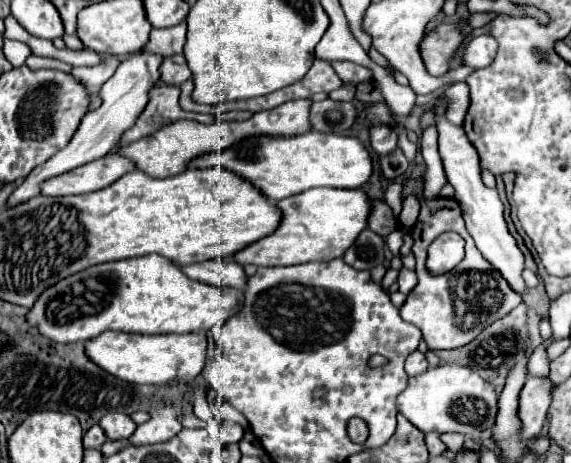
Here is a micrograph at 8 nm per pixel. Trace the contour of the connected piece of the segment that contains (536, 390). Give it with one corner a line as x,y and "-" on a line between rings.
530,375
522,393
520,393
520,421
522,421
522,439
538,435
546,423
546,411
550,407
550,389
552,381

